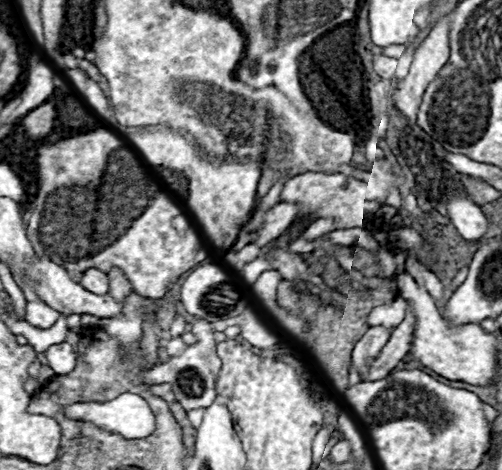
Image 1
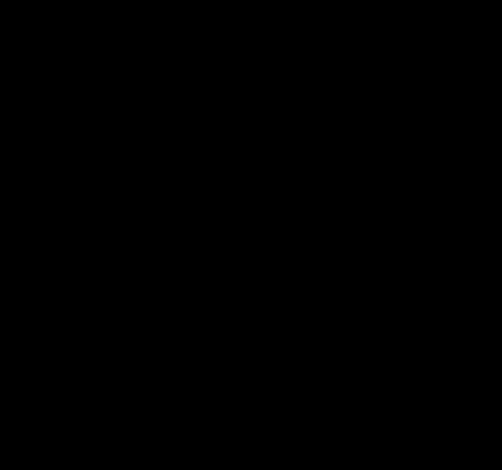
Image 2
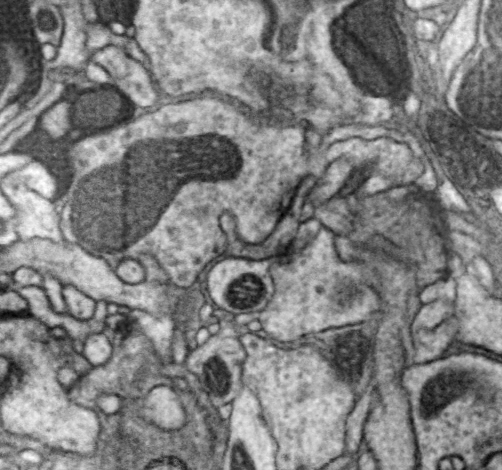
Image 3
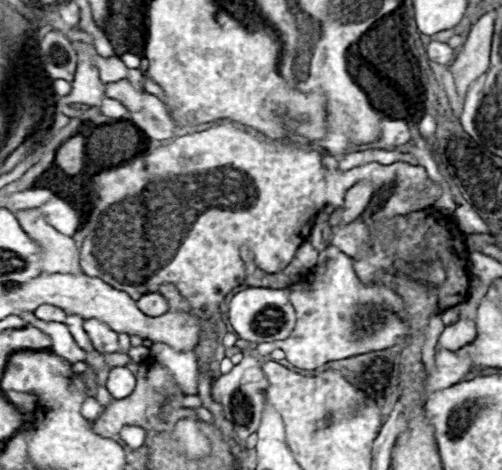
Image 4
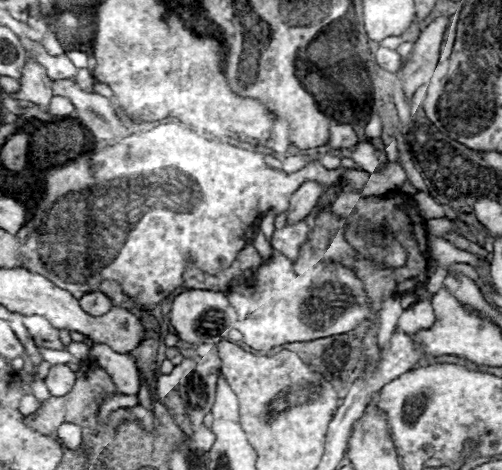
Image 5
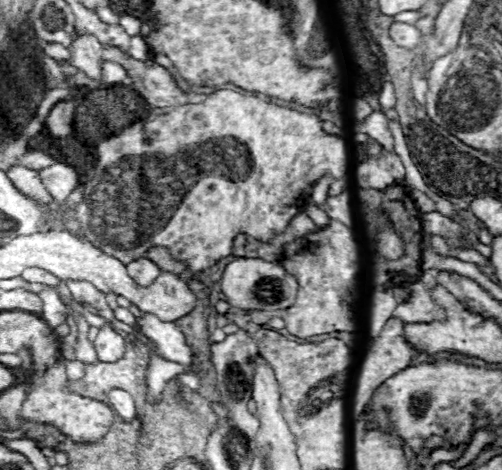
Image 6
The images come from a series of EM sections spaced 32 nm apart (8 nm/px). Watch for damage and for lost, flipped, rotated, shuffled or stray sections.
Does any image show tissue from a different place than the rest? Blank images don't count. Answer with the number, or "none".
none

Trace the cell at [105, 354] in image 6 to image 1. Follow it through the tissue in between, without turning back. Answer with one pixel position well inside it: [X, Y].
[62, 357]

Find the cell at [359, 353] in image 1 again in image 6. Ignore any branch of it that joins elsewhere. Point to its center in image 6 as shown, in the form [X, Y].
[420, 310]

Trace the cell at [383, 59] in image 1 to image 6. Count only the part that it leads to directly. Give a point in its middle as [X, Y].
[407, 35]

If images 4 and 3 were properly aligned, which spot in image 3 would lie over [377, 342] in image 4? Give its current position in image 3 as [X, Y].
[354, 317]

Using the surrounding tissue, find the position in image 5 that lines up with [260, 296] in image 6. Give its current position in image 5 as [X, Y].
[204, 329]

